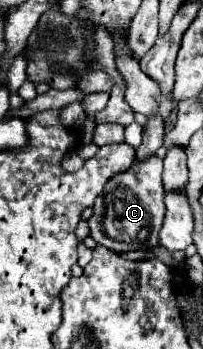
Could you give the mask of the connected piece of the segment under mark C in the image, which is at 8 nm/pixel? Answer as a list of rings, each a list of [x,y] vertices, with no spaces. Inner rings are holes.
[[[150,155],[134,161],[130,169],[116,173],[108,179],[102,195],[94,201],[94,215],[90,217],[90,237],[112,251],[126,253],[138,249],[150,249],[158,245],[158,231],[164,219],[164,183],[162,183],[162,159]]]

